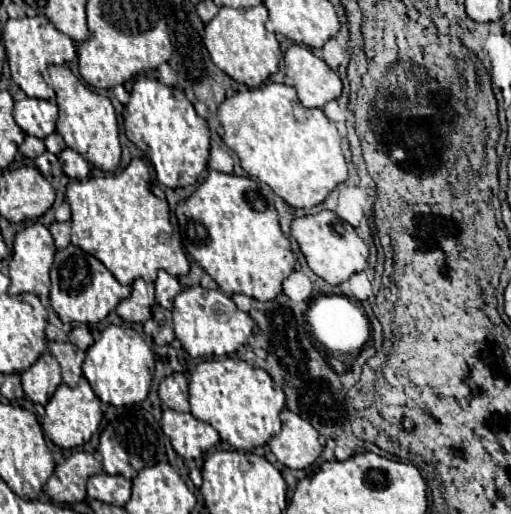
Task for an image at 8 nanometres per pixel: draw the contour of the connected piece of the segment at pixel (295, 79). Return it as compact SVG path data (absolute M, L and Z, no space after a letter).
M292 45L284 53L286 75L292 87L298 91L298 99L304 107L322 109L328 101L338 99L342 93L342 81L320 57L316 57L306 45Z

